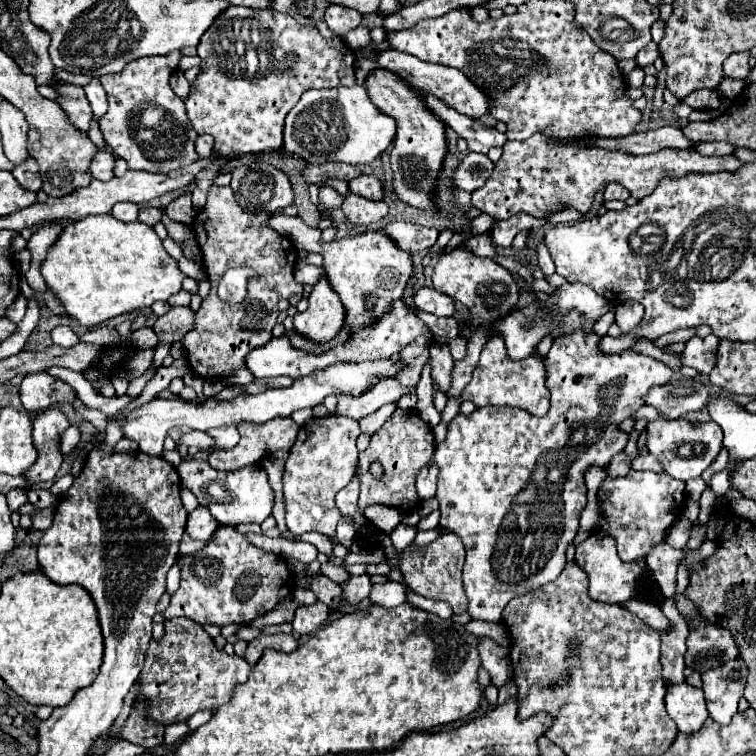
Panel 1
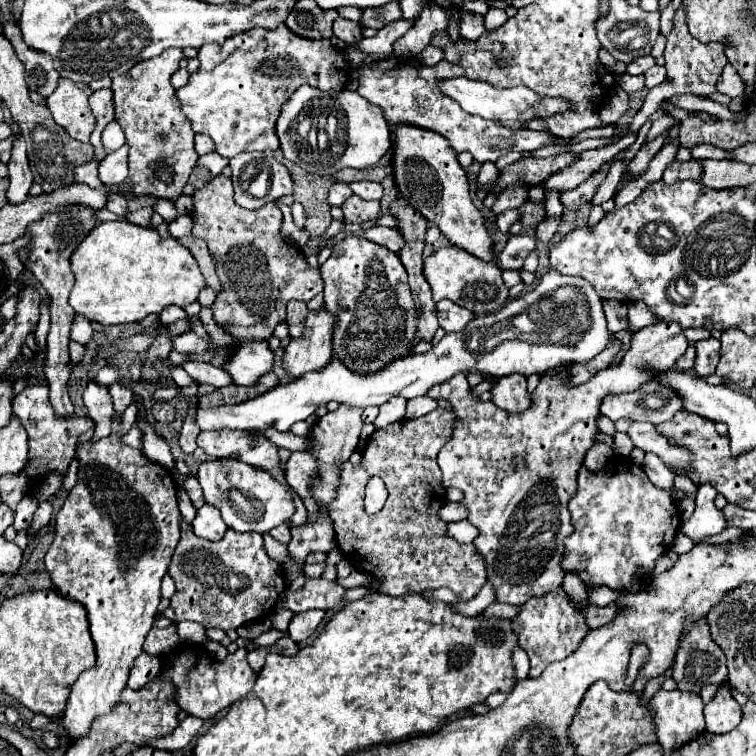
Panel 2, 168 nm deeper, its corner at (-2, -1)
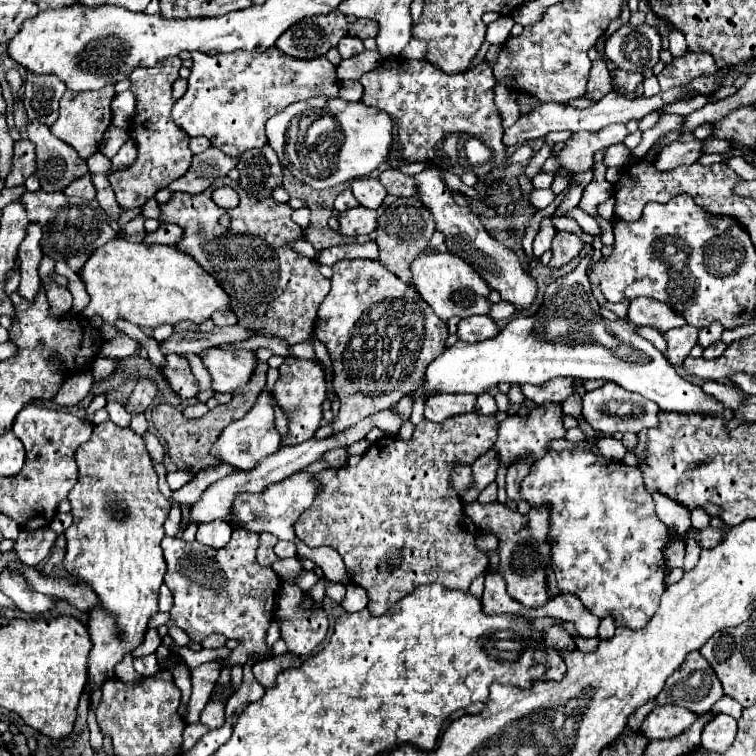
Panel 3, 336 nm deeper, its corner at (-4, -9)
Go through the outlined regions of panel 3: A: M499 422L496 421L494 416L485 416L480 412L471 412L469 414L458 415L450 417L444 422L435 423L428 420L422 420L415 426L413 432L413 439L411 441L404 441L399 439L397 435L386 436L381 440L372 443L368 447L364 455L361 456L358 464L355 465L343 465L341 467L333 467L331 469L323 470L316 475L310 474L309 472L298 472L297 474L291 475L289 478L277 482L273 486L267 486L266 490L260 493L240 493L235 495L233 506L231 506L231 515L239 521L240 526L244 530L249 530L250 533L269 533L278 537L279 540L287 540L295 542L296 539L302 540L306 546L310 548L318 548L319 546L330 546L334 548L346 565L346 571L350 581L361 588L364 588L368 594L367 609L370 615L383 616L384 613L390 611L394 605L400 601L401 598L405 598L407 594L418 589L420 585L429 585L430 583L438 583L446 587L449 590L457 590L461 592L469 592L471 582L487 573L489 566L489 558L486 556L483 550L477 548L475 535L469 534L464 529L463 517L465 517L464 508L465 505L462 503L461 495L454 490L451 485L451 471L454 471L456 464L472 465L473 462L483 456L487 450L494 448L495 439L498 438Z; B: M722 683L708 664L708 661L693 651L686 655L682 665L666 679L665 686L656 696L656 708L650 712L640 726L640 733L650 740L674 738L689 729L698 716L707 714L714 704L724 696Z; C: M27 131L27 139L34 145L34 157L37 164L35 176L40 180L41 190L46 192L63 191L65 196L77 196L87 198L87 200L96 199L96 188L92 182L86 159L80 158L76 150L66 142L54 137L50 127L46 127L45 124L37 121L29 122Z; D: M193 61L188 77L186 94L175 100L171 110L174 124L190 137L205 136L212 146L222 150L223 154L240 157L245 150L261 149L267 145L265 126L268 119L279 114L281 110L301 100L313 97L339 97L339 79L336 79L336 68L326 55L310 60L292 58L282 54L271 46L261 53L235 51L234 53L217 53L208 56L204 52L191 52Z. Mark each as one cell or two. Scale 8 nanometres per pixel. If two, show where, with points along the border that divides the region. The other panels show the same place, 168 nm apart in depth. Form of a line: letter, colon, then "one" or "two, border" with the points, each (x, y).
A: two, border (315, 475), (320, 482), (320, 488), (312, 503), (293, 524), (293, 532), (297, 538)
B: two, border (657, 706), (667, 704), (680, 705), (689, 709), (697, 716)
C: two, border (88, 173), (74, 179), (63, 191)
D: one

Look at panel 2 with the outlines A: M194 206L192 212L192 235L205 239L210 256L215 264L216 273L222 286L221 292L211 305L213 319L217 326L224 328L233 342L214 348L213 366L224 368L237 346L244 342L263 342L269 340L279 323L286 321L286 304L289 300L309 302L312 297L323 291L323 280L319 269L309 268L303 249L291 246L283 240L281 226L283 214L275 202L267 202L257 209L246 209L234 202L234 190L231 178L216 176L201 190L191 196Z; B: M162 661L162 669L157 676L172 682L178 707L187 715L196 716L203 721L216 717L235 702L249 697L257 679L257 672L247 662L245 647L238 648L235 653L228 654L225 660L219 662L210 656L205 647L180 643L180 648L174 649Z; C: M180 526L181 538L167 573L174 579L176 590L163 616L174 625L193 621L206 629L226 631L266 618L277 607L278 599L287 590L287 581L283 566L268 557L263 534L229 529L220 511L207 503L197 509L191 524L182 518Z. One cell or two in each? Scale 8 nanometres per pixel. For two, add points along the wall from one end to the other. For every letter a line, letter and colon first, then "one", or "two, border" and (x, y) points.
A: one
B: one
C: two, border (191, 524), (191, 530), (195, 535), (211, 541), (219, 539), (229, 529)

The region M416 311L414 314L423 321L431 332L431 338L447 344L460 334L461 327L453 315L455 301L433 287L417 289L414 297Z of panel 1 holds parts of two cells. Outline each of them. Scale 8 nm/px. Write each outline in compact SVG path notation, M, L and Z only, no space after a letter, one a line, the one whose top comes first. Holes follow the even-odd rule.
M422 287L417 289L414 297L417 309L437 317L453 317L455 313L455 301L444 293L439 293L433 287Z
M416 309L414 314L430 329L431 338L435 341L447 344L447 342L460 334L459 321L454 317L437 317L421 309Z

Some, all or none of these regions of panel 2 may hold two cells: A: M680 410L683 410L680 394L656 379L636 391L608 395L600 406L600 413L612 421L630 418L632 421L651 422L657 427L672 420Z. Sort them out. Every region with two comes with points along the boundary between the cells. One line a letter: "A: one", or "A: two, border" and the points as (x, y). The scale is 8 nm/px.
A: one

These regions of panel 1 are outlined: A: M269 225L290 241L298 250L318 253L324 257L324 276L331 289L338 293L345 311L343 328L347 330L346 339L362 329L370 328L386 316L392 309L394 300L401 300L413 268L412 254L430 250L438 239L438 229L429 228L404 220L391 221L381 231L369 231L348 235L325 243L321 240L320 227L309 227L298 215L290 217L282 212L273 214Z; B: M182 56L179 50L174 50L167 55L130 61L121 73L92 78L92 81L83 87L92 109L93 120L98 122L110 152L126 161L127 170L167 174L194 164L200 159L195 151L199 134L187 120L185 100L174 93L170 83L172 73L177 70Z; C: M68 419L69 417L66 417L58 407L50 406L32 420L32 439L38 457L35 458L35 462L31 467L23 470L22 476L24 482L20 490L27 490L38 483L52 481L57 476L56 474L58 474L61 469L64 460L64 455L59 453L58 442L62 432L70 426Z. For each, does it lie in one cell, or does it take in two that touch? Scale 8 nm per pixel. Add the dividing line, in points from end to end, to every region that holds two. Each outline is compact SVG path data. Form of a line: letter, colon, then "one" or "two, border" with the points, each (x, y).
A: two, border (380, 231), (397, 246), (411, 254)
B: two, border (99, 78), (99, 83), (107, 95), (108, 107), (98, 122)
C: one

